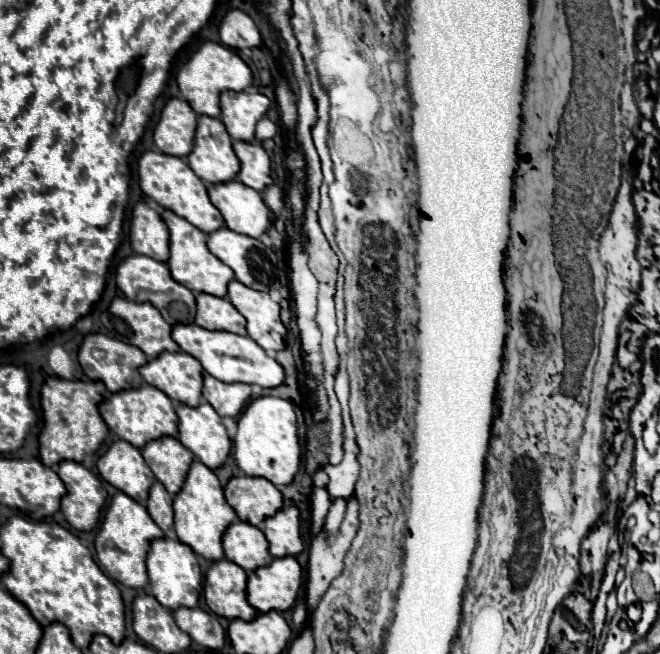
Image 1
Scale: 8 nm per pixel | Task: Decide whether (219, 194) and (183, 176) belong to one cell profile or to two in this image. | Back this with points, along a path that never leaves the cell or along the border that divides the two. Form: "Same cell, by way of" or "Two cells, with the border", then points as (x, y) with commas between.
Two cells, with the border (205, 182), (210, 201), (220, 211), (222, 217), (224, 217), (225, 226)

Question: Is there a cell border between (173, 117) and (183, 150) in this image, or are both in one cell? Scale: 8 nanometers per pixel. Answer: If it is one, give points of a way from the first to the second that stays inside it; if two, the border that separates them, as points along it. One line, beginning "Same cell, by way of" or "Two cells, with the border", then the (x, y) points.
Same cell, by way of (164, 131)

